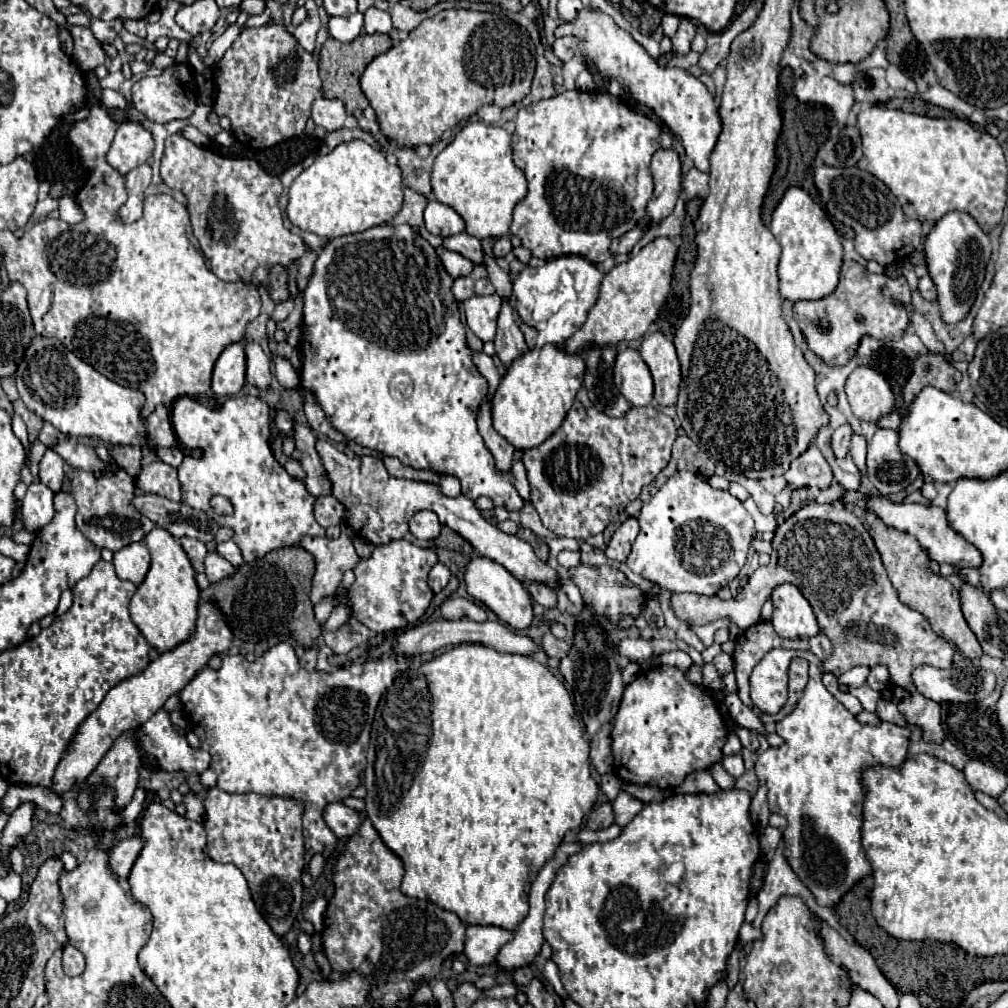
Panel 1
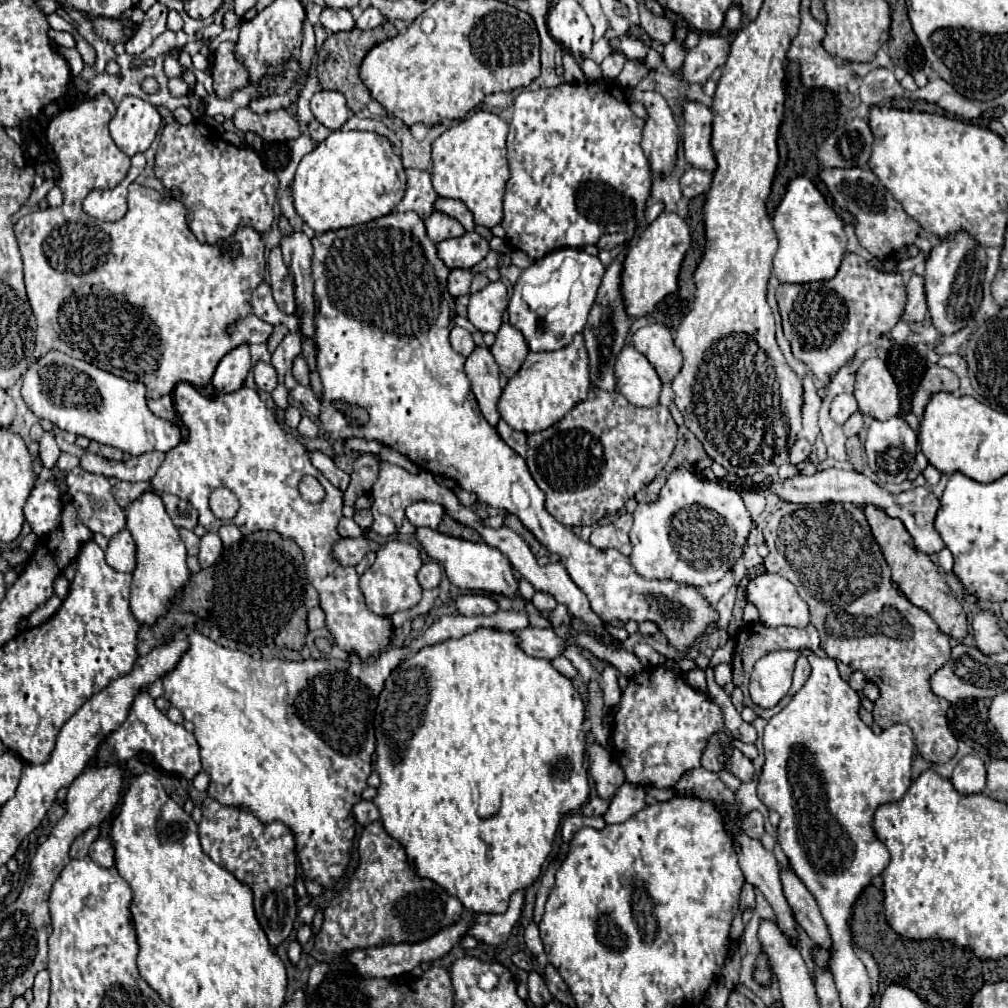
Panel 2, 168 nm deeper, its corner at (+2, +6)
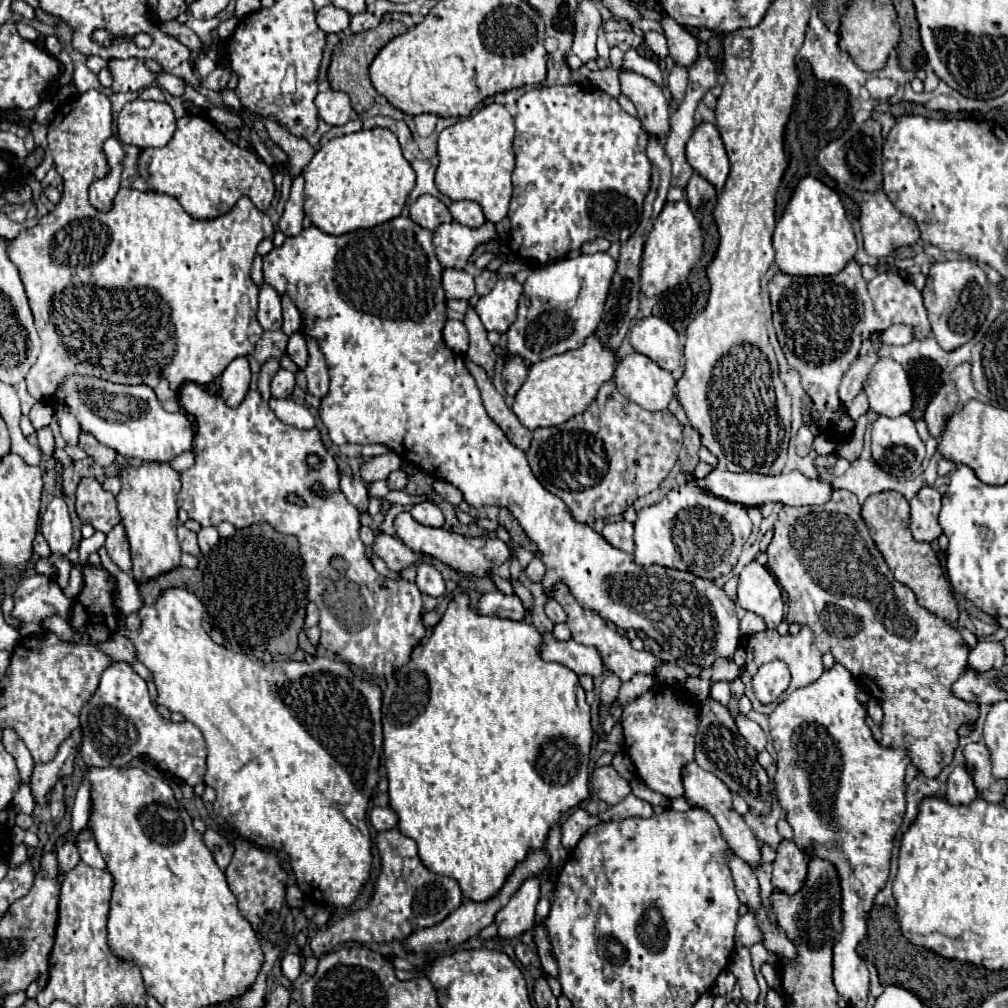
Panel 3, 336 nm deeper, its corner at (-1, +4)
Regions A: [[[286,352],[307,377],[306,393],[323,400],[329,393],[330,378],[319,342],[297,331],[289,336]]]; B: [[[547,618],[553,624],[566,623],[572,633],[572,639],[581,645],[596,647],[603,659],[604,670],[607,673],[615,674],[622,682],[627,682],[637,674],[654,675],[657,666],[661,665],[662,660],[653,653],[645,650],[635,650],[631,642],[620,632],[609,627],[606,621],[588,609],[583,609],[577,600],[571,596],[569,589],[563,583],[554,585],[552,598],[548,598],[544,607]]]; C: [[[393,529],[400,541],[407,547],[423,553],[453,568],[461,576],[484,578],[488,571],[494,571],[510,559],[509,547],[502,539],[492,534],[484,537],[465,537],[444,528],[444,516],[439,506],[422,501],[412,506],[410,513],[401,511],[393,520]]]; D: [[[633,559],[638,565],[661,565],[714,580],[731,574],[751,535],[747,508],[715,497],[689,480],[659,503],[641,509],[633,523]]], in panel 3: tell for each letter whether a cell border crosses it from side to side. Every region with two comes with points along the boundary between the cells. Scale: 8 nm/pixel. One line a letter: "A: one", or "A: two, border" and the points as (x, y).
A: two, border (306, 336), (305, 342), (308, 356), (303, 369)
B: two, border (551, 598), (564, 610), (566, 622)
C: two, border (409, 514), (422, 524), (435, 527), (443, 526)
D: one

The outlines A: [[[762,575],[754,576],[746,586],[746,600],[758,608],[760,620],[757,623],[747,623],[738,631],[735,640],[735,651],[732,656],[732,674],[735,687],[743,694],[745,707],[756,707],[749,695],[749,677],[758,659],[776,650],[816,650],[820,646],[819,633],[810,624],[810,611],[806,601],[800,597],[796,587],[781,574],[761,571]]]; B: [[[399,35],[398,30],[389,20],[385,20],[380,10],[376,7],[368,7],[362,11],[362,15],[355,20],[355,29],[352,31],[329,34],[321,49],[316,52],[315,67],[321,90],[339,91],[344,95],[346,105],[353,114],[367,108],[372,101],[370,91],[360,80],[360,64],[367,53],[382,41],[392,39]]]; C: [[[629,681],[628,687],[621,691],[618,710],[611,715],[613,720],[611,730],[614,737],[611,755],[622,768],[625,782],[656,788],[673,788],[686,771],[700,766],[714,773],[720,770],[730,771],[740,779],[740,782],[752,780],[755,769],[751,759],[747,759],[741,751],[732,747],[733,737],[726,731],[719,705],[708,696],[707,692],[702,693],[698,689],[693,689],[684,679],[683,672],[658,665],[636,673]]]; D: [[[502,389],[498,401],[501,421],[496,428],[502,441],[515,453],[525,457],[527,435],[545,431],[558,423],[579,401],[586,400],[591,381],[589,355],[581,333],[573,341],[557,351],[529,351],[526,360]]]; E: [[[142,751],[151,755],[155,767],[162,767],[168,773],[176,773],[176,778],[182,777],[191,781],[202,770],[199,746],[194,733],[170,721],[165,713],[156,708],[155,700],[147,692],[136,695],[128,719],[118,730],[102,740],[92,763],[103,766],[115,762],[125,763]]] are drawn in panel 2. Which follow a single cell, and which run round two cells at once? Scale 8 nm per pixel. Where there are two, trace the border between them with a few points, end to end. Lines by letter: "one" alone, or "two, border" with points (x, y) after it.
A: two, border (759, 622), (772, 627), (783, 625), (803, 627), (809, 624)
B: two, border (385, 22), (373, 28), (355, 28)
C: two, border (725, 731), (718, 731), (709, 737), (707, 745), (701, 754), (701, 765)
D: two, border (501, 420), (514, 428), (526, 435)
E: one

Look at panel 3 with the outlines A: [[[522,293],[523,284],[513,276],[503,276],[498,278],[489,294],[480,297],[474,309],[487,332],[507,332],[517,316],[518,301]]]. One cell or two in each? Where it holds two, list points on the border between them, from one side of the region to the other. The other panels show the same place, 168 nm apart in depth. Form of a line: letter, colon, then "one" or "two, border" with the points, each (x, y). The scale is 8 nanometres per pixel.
A: one

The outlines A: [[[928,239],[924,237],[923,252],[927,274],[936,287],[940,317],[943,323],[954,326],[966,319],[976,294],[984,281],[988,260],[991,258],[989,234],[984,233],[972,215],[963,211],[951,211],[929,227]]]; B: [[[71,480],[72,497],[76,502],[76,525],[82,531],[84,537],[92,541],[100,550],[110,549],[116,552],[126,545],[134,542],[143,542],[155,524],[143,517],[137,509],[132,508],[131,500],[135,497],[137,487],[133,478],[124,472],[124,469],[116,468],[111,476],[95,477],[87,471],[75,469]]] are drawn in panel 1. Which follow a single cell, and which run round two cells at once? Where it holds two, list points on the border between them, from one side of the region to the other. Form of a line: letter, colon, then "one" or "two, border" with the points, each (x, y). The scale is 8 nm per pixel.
A: one
B: one

